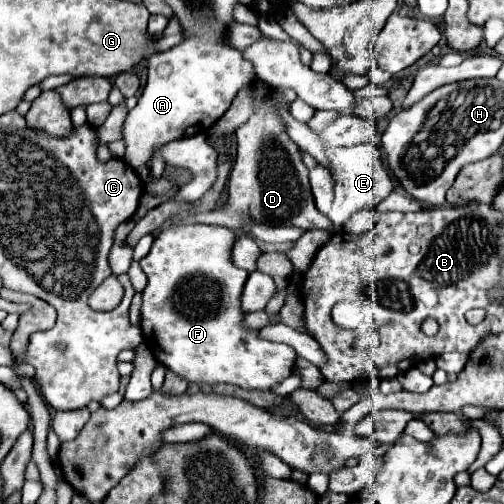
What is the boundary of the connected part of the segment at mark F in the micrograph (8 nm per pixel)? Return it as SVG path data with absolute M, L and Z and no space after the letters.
M172 225L164 227L154 239L150 253L140 261L142 271L148 277L148 285L142 291L140 307L140 329L144 343L156 361L160 361L172 373L188 379L196 385L216 385L230 383L240 389L262 389L270 391L280 385L294 369L294 349L286 343L276 343L262 339L256 329L246 329L242 325L244 311L240 307L240 295L248 279L248 271L240 269L232 261L232 247L236 243L236 233L226 227L216 225Z

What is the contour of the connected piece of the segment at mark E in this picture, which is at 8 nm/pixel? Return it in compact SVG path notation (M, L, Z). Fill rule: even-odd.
M366 142L360 145L352 146L326 146L326 148L333 149L334 157L330 156L327 163L327 168L338 169L342 171L342 181L334 183L334 200L330 205L330 211L334 207L334 203L340 203L342 211L352 211L350 219L356 212L362 209L375 208L382 199L386 199L392 191L394 191L394 177L386 165L384 153L380 149L380 145L376 143ZM360 149L360 153L357 152Z

